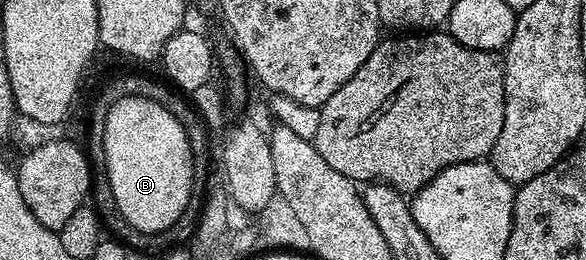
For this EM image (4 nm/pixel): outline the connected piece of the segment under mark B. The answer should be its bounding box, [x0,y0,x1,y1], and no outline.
[104,96,192,233]

